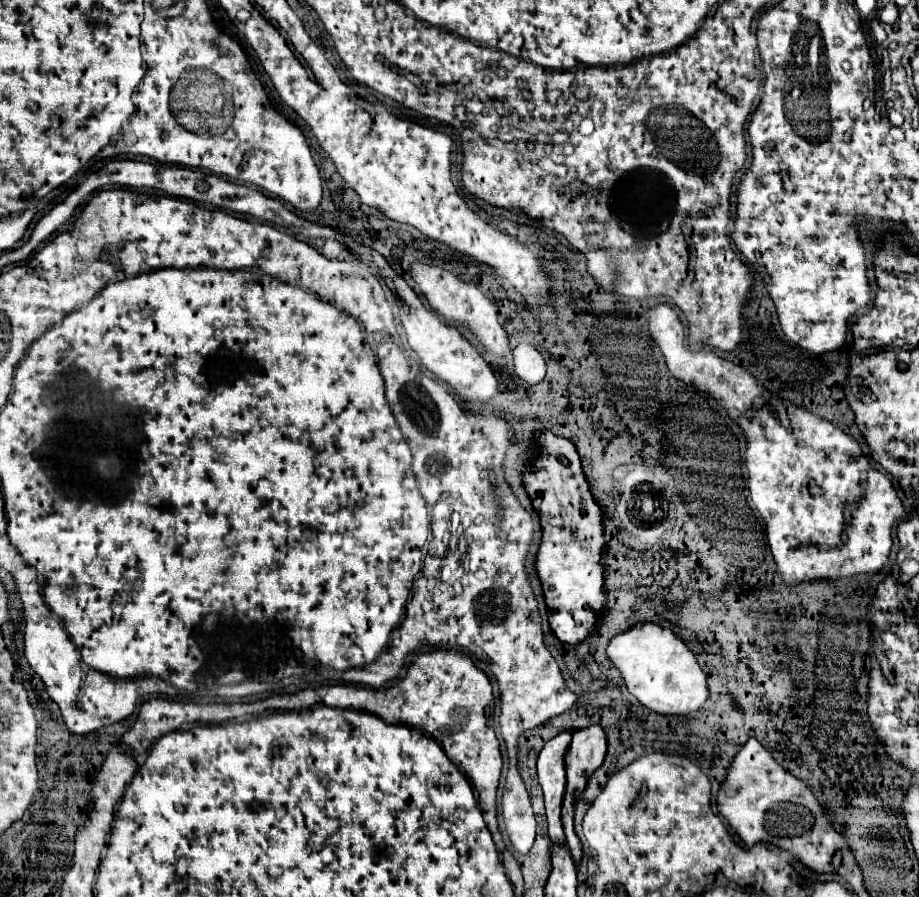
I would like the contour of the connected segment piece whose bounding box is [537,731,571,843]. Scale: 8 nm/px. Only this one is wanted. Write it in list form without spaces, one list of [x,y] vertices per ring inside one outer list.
[[[561,731],[557,737],[545,743],[537,759],[537,775],[545,795],[545,811],[549,823],[551,843],[565,843],[561,825],[561,803],[565,793],[565,751],[569,747],[571,731]]]

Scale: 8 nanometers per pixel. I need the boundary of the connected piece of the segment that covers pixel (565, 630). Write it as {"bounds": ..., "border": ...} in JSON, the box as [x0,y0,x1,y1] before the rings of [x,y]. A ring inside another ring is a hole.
{"bounds":[523,431,607,645],"border":[[[551,431],[535,433],[535,437],[543,455],[527,469],[523,483],[543,525],[537,575],[543,585],[553,633],[561,643],[579,645],[597,629],[597,617],[601,609],[607,607],[603,565],[607,545],[603,537],[603,511],[589,491],[575,445]]]}

